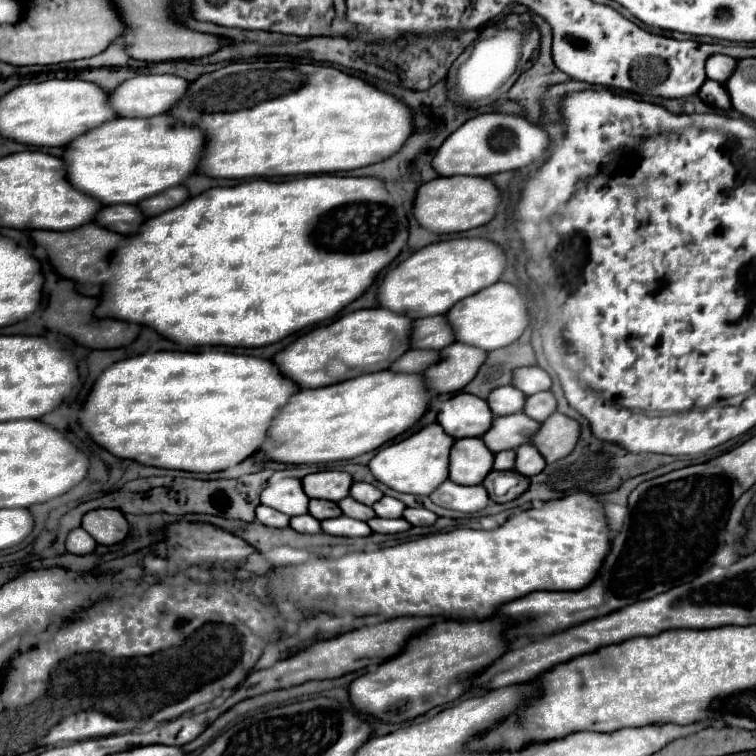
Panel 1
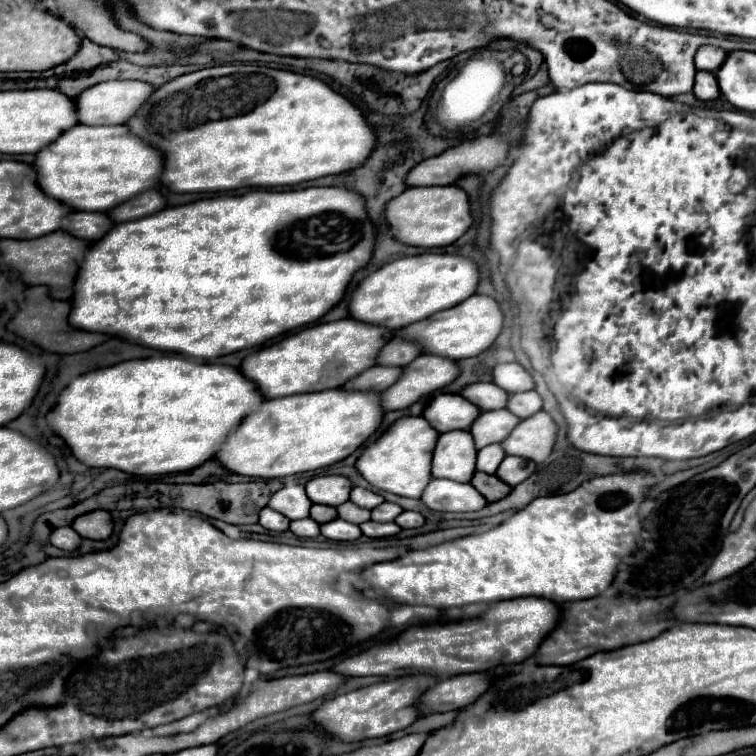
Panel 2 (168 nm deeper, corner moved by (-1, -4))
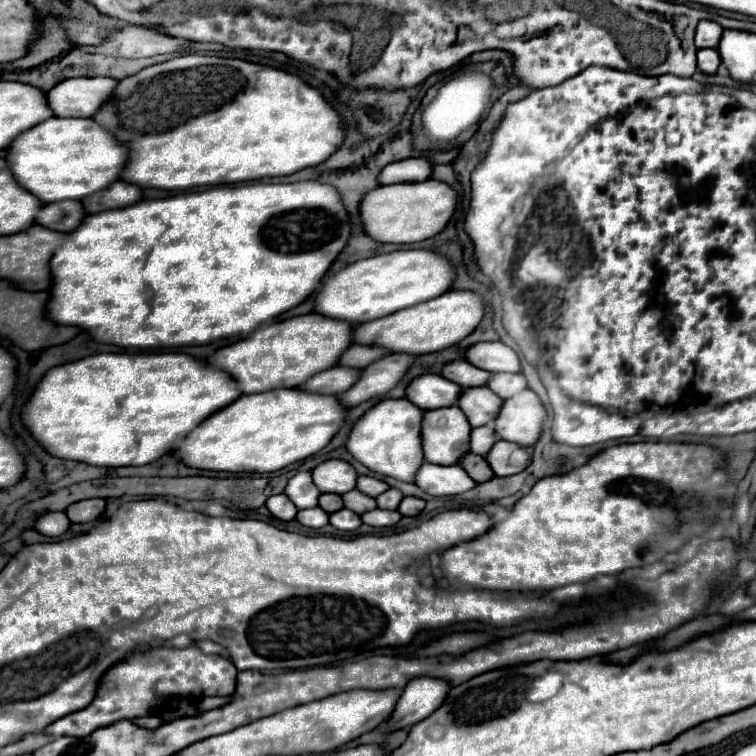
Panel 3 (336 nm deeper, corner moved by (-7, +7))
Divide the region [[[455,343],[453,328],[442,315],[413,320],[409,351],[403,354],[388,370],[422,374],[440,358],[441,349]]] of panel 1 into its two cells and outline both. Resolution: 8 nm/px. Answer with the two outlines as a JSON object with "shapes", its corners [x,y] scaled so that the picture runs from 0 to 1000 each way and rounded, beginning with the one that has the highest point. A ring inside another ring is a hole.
{"shapes":[[[[574,417],[546,423],[541,463],[583,466],[598,454],[602,454],[599,434],[589,418]]],[[[541,463],[533,468],[525,479],[513,489],[520,492],[538,492],[546,495],[558,495],[566,484],[573,484],[582,474],[582,466],[567,463]]]]}

